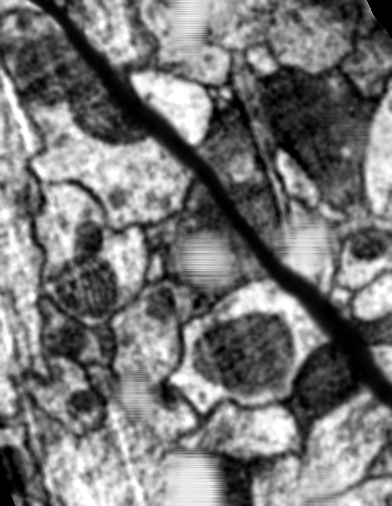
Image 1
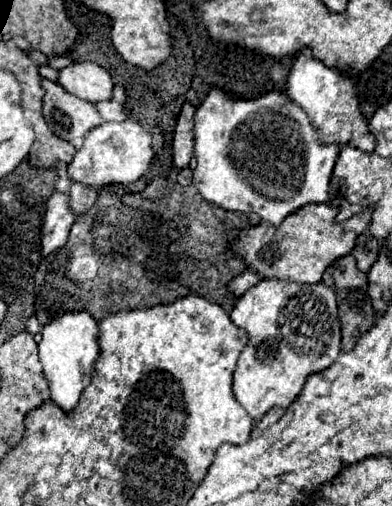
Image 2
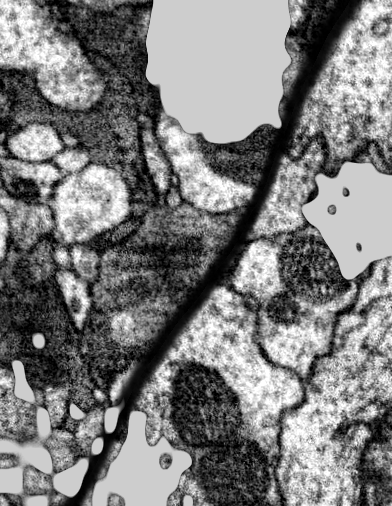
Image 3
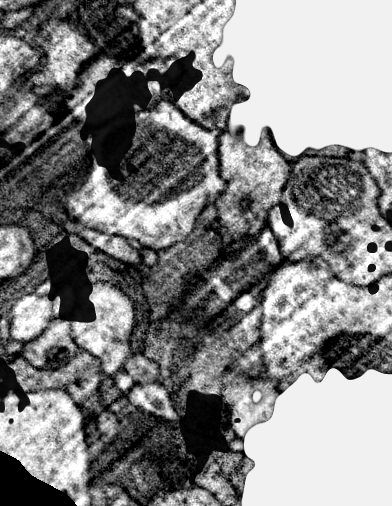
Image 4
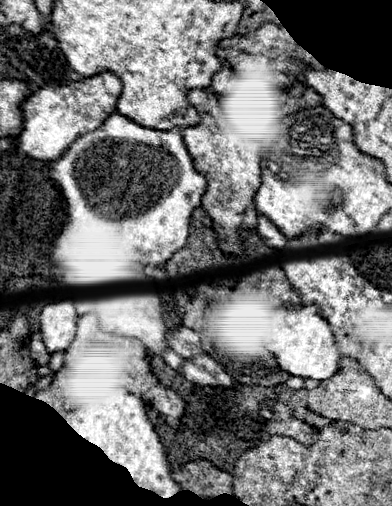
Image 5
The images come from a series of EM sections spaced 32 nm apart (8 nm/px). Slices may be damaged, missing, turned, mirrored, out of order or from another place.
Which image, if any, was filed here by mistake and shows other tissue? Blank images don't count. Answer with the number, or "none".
none

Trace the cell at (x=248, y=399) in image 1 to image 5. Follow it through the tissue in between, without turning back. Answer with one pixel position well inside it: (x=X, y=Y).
(x=130, y=186)

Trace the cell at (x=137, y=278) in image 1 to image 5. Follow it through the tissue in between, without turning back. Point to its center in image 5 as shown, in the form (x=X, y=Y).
(x=312, y=171)

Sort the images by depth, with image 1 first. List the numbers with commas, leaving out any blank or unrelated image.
1, 2, 3, 4, 5

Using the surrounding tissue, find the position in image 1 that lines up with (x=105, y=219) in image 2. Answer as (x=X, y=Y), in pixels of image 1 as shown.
(x=266, y=215)

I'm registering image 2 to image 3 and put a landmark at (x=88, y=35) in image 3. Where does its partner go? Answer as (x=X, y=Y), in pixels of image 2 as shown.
(x=176, y=1)

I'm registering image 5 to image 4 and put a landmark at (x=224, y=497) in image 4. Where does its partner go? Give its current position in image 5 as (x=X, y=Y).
(x=304, y=437)

